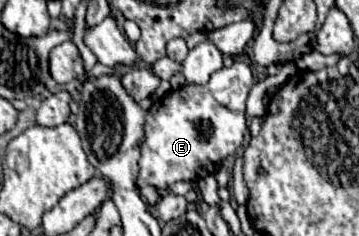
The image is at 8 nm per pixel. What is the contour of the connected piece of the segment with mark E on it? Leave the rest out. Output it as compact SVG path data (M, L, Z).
M235 61L231 67L215 71L205 85L185 85L157 99L147 115L145 141L141 143L139 187L153 185L169 191L177 181L199 181L215 173L223 159L237 153L247 133L245 101L253 87L249 63Z

